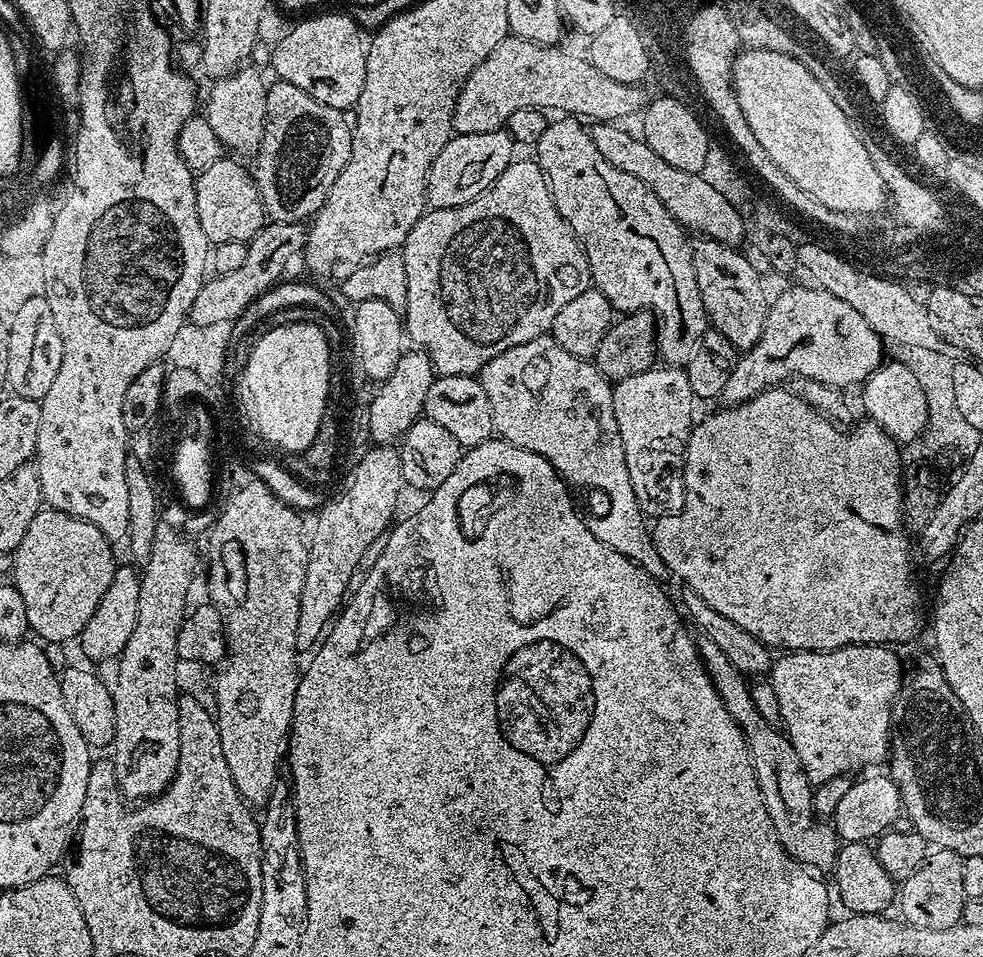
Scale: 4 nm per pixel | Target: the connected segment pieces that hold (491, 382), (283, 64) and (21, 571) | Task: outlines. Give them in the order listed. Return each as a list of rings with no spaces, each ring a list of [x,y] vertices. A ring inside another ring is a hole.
[[[545,334],[529,344],[504,351],[498,358],[487,363],[478,379],[494,407],[495,433],[512,445],[522,446],[523,449],[546,457],[569,485],[586,486],[605,492],[609,508],[606,514],[589,515],[586,522],[588,529],[604,545],[610,546],[616,553],[630,557],[652,577],[659,580],[668,578],[668,567],[652,543],[649,525],[645,524],[646,517],[630,480],[626,450],[614,413],[613,385],[595,363],[570,354],[550,334]]]
[[[316,14],[313,20],[304,20],[280,45],[276,48],[276,53],[272,56],[272,64],[276,67],[276,72],[281,81],[285,84],[293,84],[298,86],[298,90],[306,90],[306,94],[310,94],[310,98],[318,98],[318,102],[322,102],[326,106],[334,106],[341,110],[355,109],[356,105],[360,103],[360,95],[362,94],[362,88],[366,82],[366,66],[368,62],[368,45],[370,43],[369,37],[363,28],[360,27],[353,19],[351,15],[346,16],[320,16],[324,14]]]
[[[41,507],[26,530],[26,538],[16,547],[12,564],[12,576],[18,594],[22,594],[22,603],[26,606],[28,627],[41,636],[41,641],[50,644],[67,645],[68,640],[75,641],[80,631],[90,622],[94,610],[102,602],[102,594],[110,590],[110,582],[116,574],[118,561],[112,557],[113,541],[107,540],[94,526],[85,520],[74,518],[57,508]]]

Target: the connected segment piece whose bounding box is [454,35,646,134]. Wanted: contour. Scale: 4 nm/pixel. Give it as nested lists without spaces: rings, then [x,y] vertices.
[[[509,35],[469,76],[464,91],[460,93],[454,128],[460,134],[499,133],[514,114],[527,108],[557,108],[560,114],[588,122],[624,122],[620,120],[635,112],[636,115],[643,113],[646,99],[640,90],[635,84],[606,78],[587,55],[575,56],[564,46],[535,44],[520,36]]]

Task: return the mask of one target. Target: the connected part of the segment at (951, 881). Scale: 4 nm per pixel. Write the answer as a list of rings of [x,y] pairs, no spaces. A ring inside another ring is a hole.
[[[933,851],[924,864],[918,866],[918,870],[914,870],[914,874],[910,874],[910,878],[906,878],[899,885],[899,915],[909,924],[934,930],[961,923],[966,899],[964,864],[965,861],[956,852]]]

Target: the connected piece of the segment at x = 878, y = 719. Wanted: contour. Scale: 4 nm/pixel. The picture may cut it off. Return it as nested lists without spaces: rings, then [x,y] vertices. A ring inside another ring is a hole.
[[[847,644],[844,648],[835,648],[829,652],[789,652],[783,653],[784,657],[777,659],[772,665],[770,682],[774,686],[774,694],[778,694],[778,706],[782,706],[782,716],[784,722],[783,731],[786,733],[789,742],[798,750],[798,758],[806,770],[808,779],[813,785],[822,782],[830,782],[830,778],[838,778],[845,774],[856,774],[861,770],[868,770],[871,764],[880,764],[889,759],[890,741],[892,738],[892,704],[896,701],[896,696],[900,693],[901,685],[906,680],[906,672],[900,665],[900,660],[895,656],[891,647],[882,644]]]

